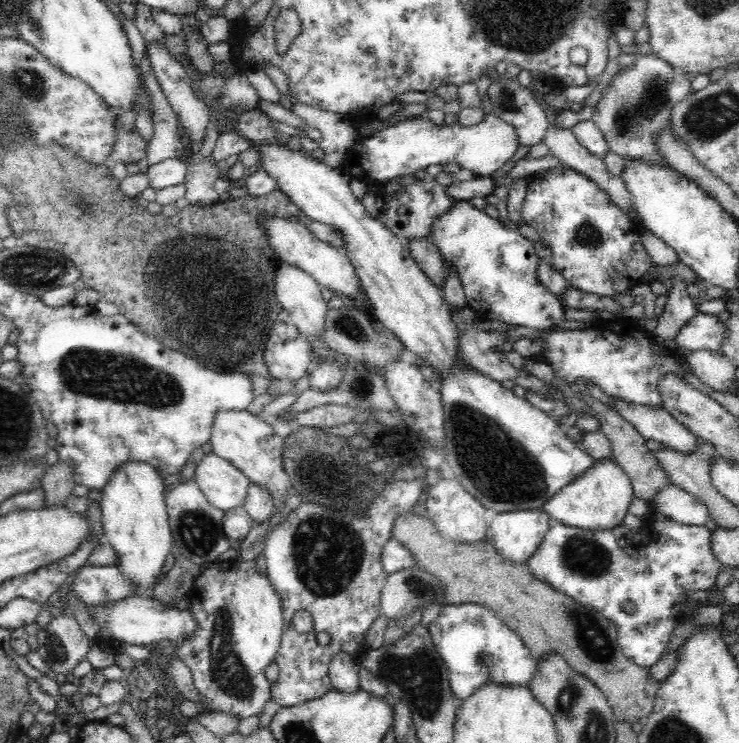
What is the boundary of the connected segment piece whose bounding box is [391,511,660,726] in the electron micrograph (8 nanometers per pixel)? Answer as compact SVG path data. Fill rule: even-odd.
M408 511L400 514L395 520L391 535L392 539L402 543L411 552L418 569L440 580L443 590L446 591L445 597L448 604L473 602L485 605L520 637L533 658L549 657L551 653L558 653L570 668L581 673L582 676L589 677L606 695L615 721L624 721L630 726L636 722L641 723L642 726L647 723L647 717L654 712L655 696L660 682L649 673L647 667L638 666L622 652L621 646L617 643L616 625L602 616L602 613L578 603L563 592L554 590L548 583L537 580L530 573L527 564L512 565L505 561L494 548L493 541L490 540L490 532L475 545L446 540L434 527L433 521Z

